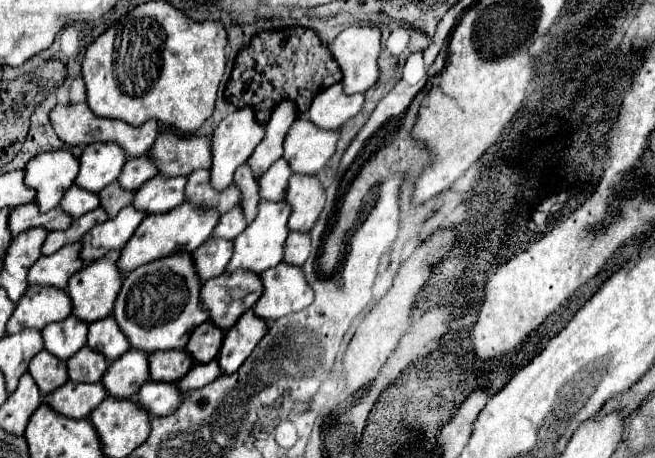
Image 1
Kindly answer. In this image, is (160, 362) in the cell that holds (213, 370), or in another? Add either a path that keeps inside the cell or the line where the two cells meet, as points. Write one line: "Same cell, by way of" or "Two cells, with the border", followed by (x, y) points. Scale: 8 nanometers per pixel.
Two cells, with the border (178, 382), (185, 375), (187, 375), (187, 373), (193, 368), (193, 365), (196, 362)

